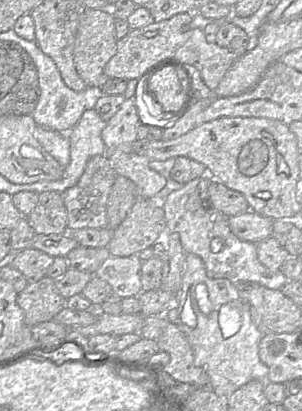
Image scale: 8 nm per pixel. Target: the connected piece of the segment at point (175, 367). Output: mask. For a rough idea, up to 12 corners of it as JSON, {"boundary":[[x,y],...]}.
{"boundary":[[169,323],[156,340],[178,382],[209,387],[183,332]]}

